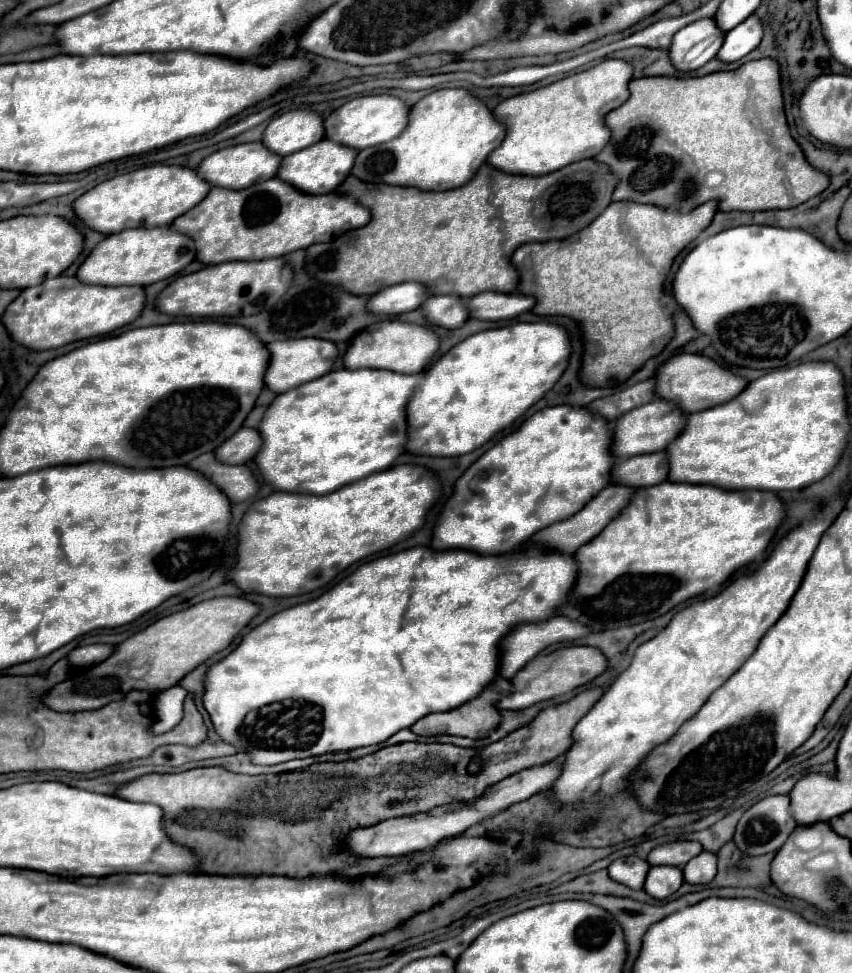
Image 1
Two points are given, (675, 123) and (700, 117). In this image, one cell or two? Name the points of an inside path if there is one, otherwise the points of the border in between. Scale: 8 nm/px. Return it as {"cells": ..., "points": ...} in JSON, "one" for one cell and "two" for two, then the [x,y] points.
{"cells":"one","points":[[688,125]]}

